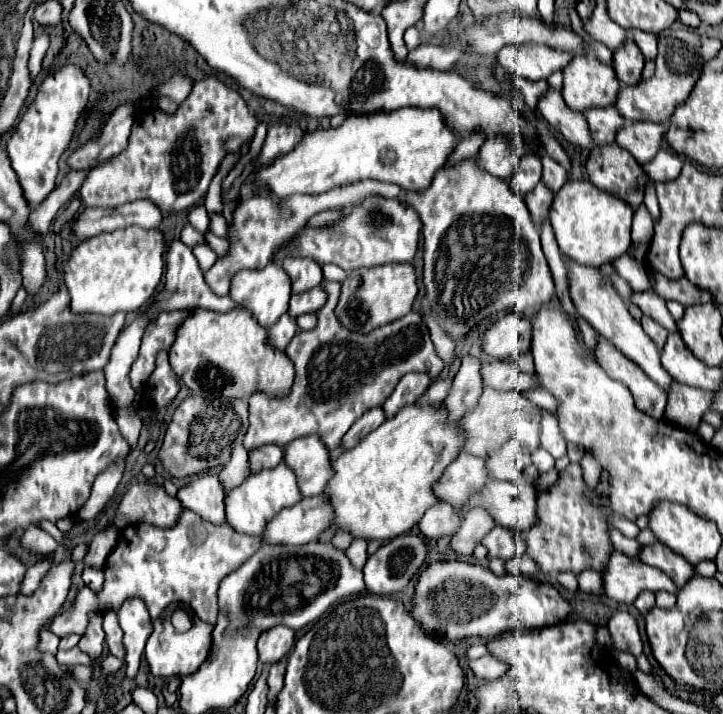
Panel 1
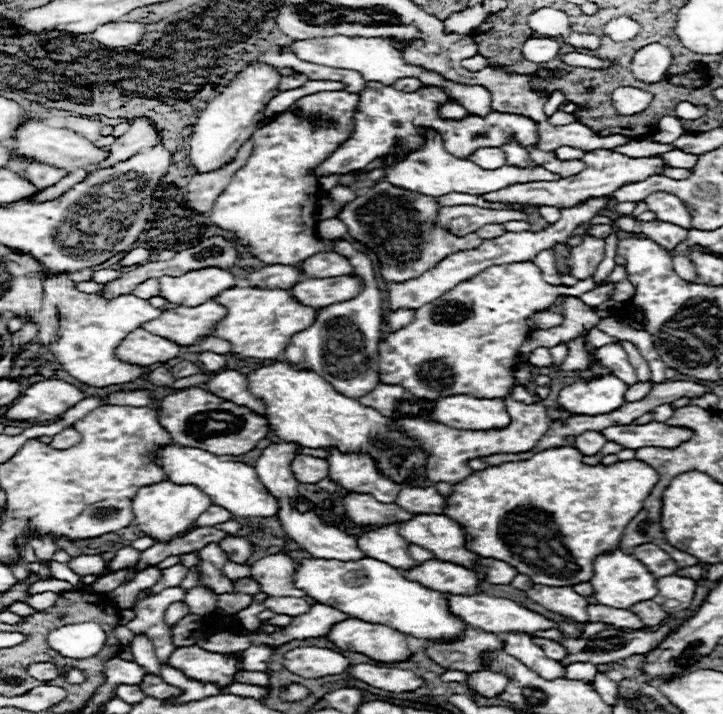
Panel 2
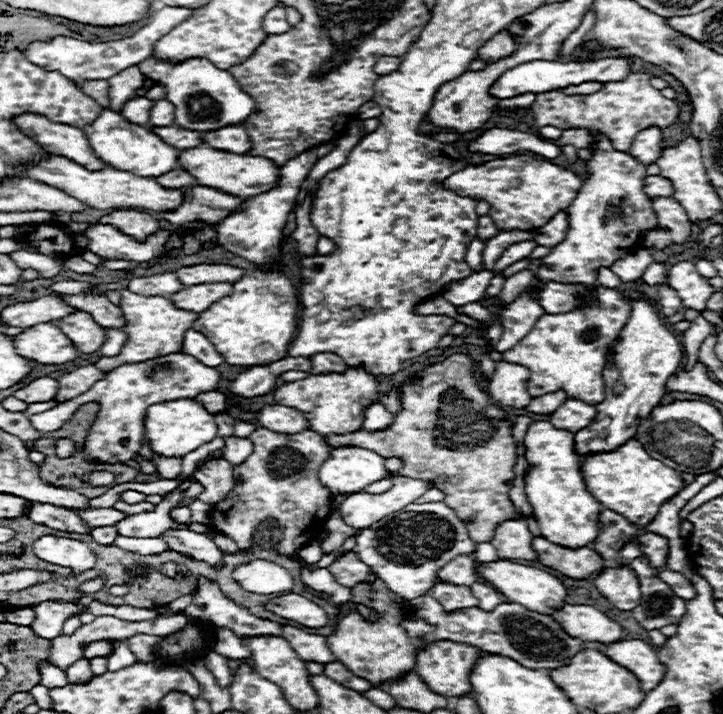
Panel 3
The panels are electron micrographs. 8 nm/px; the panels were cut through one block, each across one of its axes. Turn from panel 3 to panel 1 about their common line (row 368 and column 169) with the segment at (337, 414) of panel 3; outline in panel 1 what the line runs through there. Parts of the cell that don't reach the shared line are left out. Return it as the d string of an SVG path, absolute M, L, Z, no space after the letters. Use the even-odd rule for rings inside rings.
M194 308L178 326L174 344L168 348L168 360L180 382L196 396L208 400L220 396L248 400L256 390L288 394L294 382L292 362L284 358L284 352L266 342L266 328L262 328L244 308L230 312Z

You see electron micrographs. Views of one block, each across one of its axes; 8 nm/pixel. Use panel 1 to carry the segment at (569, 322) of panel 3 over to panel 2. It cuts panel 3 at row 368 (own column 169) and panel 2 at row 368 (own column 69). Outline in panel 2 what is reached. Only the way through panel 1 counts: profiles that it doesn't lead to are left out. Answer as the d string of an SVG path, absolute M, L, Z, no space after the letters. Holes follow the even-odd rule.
M608 344L608 346L602 346L594 352L594 358L598 364L610 368L610 372L614 376L618 376L624 384L636 384L638 378L636 378L636 370L634 366L628 362L628 356L626 352L622 350L620 344Z

